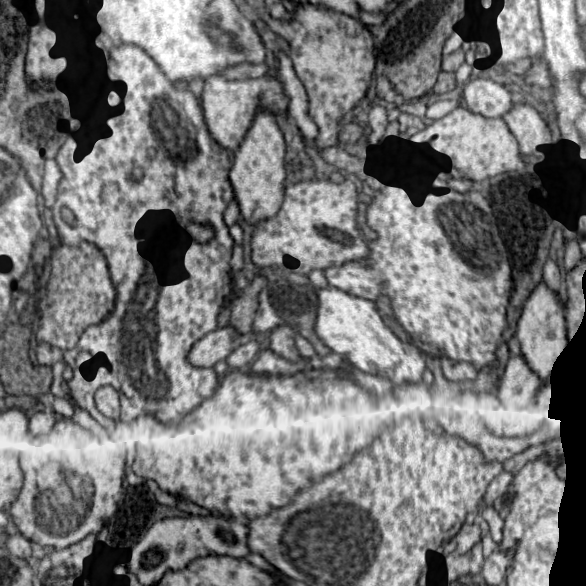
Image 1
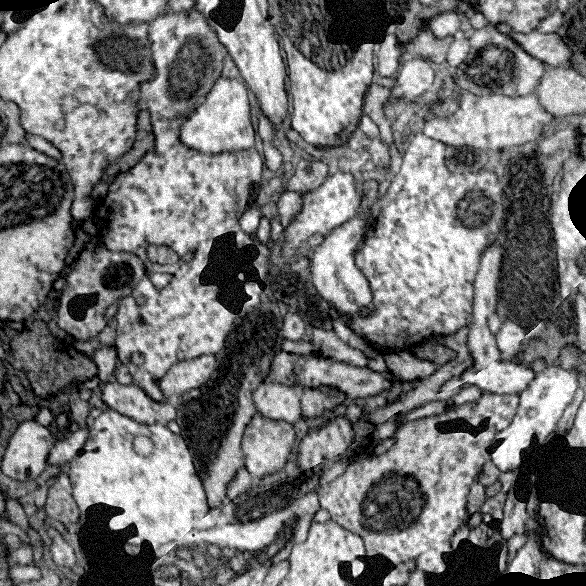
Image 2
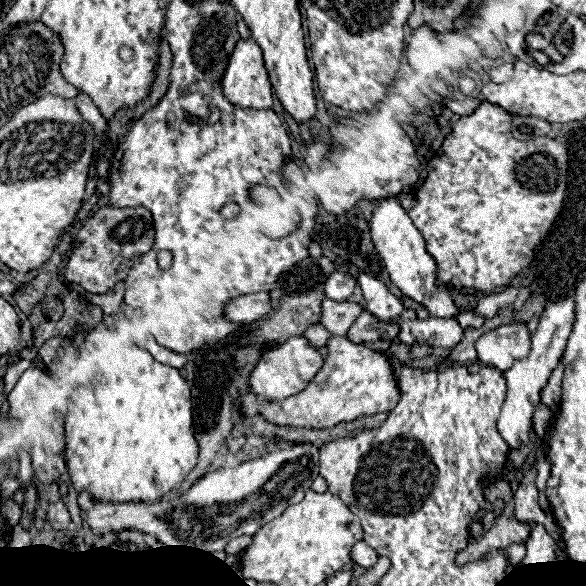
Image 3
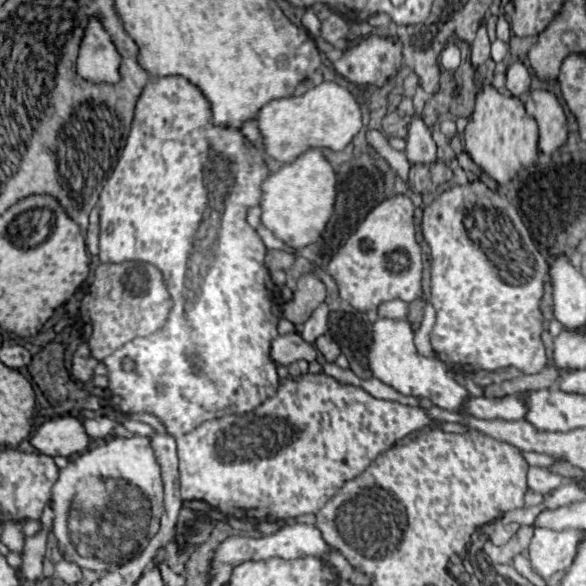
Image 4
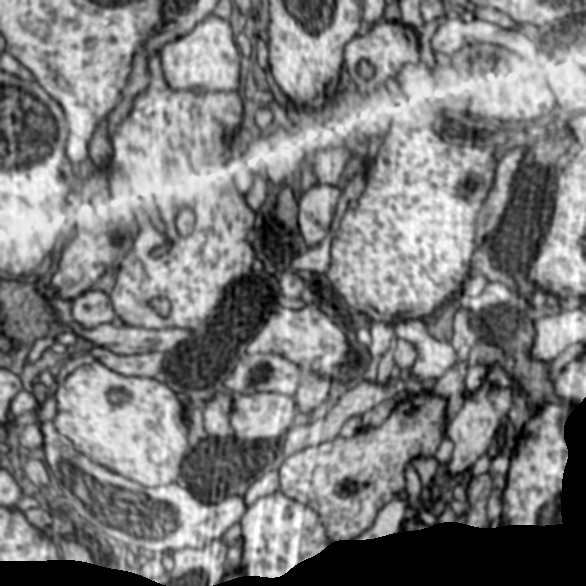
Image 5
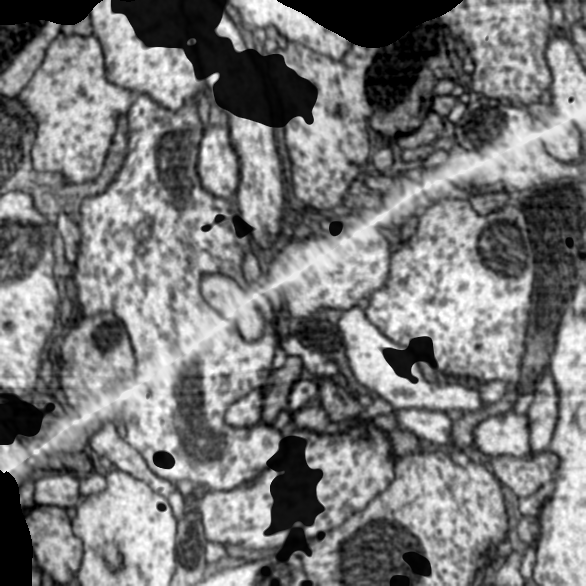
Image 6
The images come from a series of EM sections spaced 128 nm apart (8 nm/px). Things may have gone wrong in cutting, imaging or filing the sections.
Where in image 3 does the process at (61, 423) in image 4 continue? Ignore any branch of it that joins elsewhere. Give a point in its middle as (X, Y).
(37, 393)

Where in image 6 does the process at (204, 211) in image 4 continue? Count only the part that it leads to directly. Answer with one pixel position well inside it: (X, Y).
(142, 244)

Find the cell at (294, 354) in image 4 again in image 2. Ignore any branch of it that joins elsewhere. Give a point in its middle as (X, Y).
(181, 377)

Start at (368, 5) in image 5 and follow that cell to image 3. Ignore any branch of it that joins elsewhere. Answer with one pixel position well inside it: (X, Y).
(424, 51)

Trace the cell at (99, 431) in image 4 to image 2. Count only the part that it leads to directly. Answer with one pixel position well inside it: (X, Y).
(65, 449)

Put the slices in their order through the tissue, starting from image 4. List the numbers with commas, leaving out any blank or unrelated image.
4, 1, 6, 3, 2, 5

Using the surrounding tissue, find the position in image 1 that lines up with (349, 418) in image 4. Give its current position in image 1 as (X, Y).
(301, 409)

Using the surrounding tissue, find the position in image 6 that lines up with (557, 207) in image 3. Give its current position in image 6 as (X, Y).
(522, 285)

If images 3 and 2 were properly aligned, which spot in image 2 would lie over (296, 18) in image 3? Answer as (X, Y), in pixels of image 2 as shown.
(277, 49)

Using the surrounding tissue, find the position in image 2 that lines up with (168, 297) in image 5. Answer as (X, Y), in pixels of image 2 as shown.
(171, 333)

